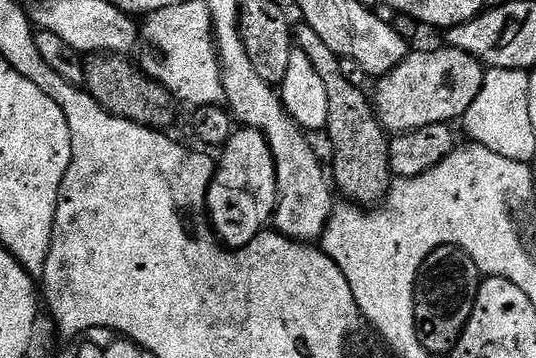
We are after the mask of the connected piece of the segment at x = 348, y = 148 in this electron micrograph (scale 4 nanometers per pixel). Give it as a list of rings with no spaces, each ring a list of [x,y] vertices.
[[[306,24],[300,25],[300,30],[298,27],[297,46],[298,49],[305,52],[305,56],[309,56],[309,60],[313,60],[313,68],[317,68],[317,76],[321,76],[321,80],[325,84],[325,92],[329,95],[329,120],[327,121],[325,134],[326,137],[331,137],[331,166],[329,162],[329,170],[333,175],[333,182],[337,187],[338,193],[340,190],[343,193],[342,197],[346,201],[358,204],[364,208],[371,208],[376,204],[382,203],[383,199],[391,191],[391,183],[393,181],[391,144],[388,131],[384,130],[383,125],[379,123],[379,115],[375,112],[372,99],[368,95],[366,98],[347,79],[347,74],[343,71],[344,63],[339,55],[329,48],[329,44],[325,44],[325,40],[321,40],[321,36],[317,36],[317,32],[313,32],[313,28],[309,28]]]

